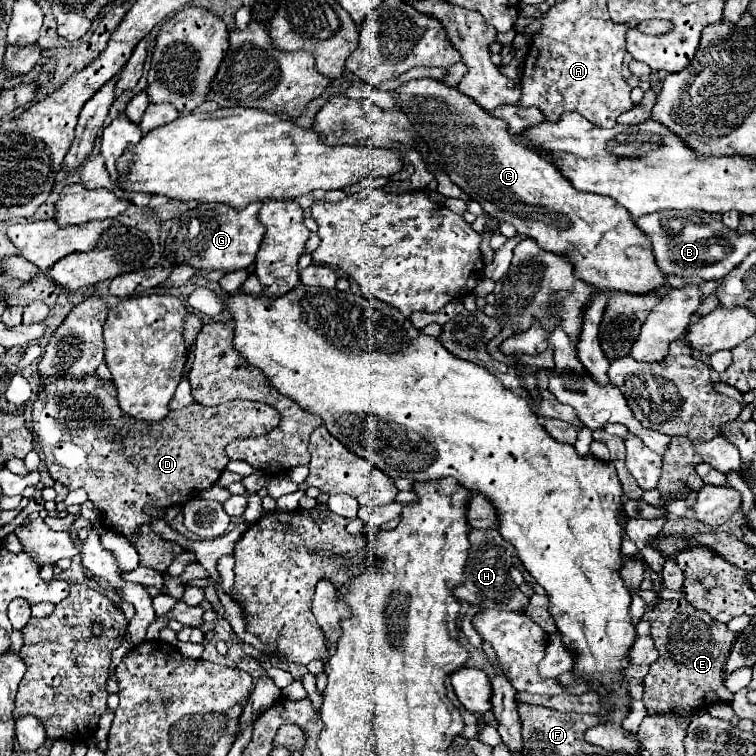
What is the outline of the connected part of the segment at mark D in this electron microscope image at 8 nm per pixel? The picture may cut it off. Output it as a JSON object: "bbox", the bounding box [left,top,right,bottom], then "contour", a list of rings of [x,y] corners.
{"bbox":[31,374,279,572],"contour":[[[97,374],[85,376],[83,380],[59,376],[53,378],[51,384],[45,382],[39,388],[35,402],[31,404],[31,416],[33,432],[45,454],[45,464],[51,478],[61,482],[67,490],[83,488],[99,510],[101,524],[113,532],[123,534],[125,538],[137,538],[135,550],[141,556],[141,566],[153,568],[157,572],[165,572],[169,564],[183,552],[183,548],[177,542],[163,540],[151,528],[151,522],[157,518],[147,514],[145,508],[157,506],[165,510],[171,506],[183,506],[193,498],[193,492],[199,496],[203,490],[213,486],[225,470],[229,458],[225,456],[223,448],[227,442],[235,438],[263,436],[279,424],[279,412],[273,406],[251,400],[231,400],[213,408],[193,402],[181,410],[169,412],[159,422],[139,422],[133,416],[121,412],[113,380],[101,380]]]}

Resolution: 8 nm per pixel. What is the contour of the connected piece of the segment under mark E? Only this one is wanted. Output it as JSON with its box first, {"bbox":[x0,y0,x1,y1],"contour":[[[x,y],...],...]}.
{"bbox":[639,590,735,716],"contour":[[[641,590],[639,596],[647,604],[643,618],[651,624],[651,638],[659,652],[659,658],[649,666],[649,674],[643,680],[645,684],[643,704],[647,708],[647,714],[649,716],[653,714],[691,714],[715,702],[731,702],[733,694],[725,686],[723,664],[727,660],[727,652],[731,650],[731,644],[735,642],[735,634],[729,632],[725,624],[715,622],[707,612],[693,608],[685,598],[659,600],[653,590]]]}

